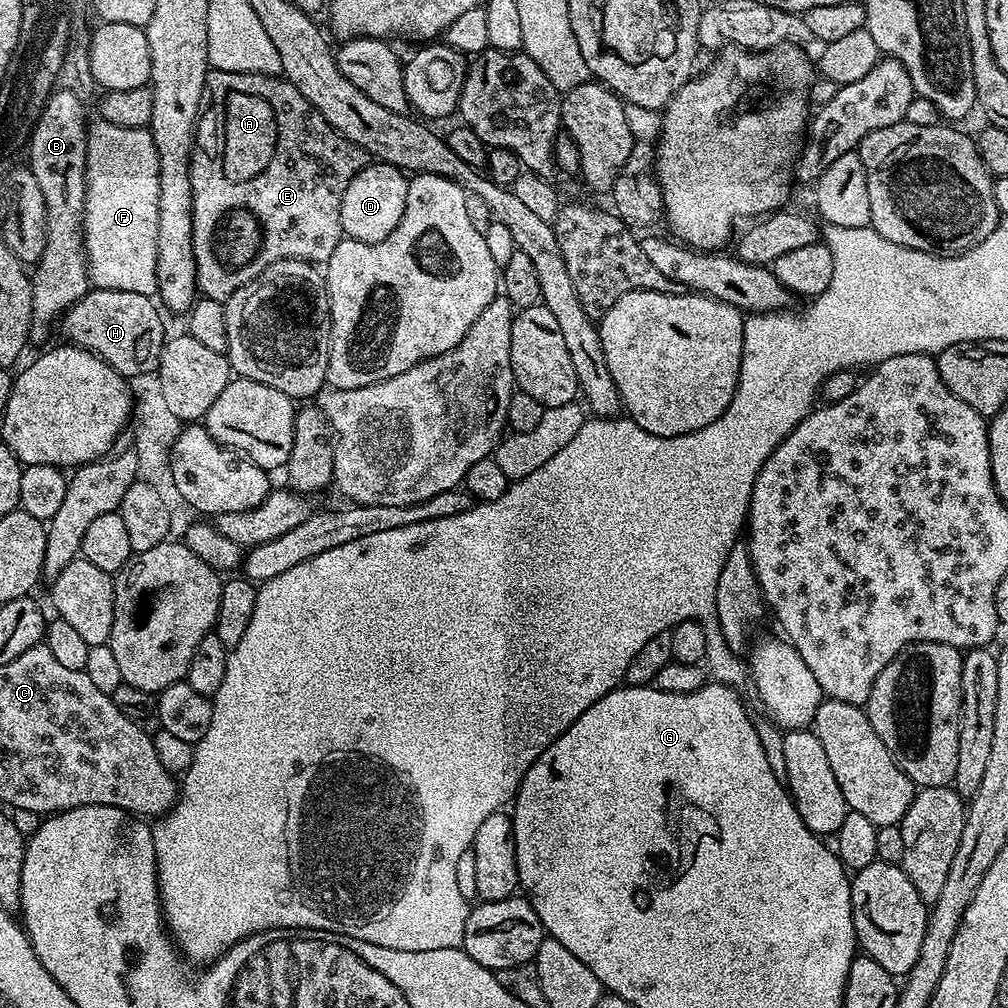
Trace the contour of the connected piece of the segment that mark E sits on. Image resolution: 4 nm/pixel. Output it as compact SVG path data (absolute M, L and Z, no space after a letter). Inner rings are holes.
M229 72L228 84L236 84L234 92L240 88L256 88L256 95L262 98L262 101L268 102L271 110L273 110L276 119L276 147L273 150L273 156L270 158L269 164L256 177L250 178L252 184L248 184L248 200L252 200L252 208L236 208L236 212L228 212L228 208L208 208L209 203L206 198L199 201L204 207L204 212L198 212L192 209L192 246L194 248L194 262L196 263L196 287L201 297L210 300L219 300L221 302L230 299L234 294L234 290L238 290L242 286L246 286L246 282L250 282L258 274L279 260L306 260L310 264L317 266L323 265L330 258L330 254L334 254L334 246L338 246L342 239L340 230L340 199L346 190L346 186L363 168L370 162L368 153L363 152L358 146L354 146L342 134L338 134L328 125L326 118L322 118L322 114L318 114L318 110L314 110L314 106L310 106L310 102L306 102L306 98L302 98L302 94L298 94L298 90L286 80L283 75L267 76L266 74L242 74L241 72Z

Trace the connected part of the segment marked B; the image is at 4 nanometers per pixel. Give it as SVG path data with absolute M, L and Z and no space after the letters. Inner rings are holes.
M53 91L48 103L41 110L31 139L26 144L28 150L27 167L38 178L38 190L42 190L42 202L46 204L46 250L34 266L30 279L32 282L32 325L30 340L33 345L40 344L48 336L48 327L67 313L74 302L90 291L88 262L84 246L84 199L86 198L86 158L88 157L88 128L84 124L84 104L72 92Z

